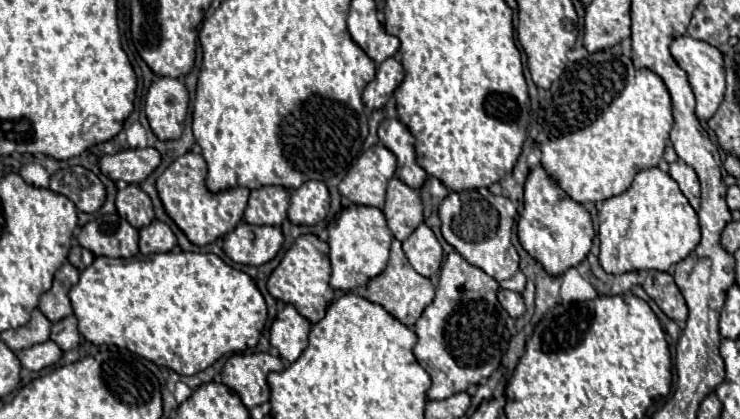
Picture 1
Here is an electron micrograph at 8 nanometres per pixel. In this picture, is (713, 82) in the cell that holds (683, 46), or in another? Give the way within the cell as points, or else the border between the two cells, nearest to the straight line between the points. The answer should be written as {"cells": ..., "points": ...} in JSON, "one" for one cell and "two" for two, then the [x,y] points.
{"cells":"one","points":[[712,75]]}

